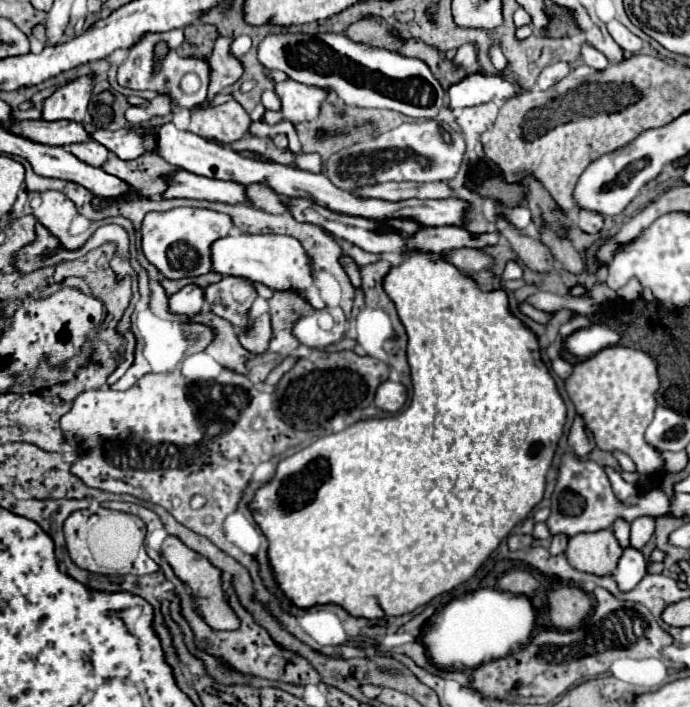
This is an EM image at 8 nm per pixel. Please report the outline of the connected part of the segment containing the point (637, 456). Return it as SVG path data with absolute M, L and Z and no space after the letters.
M604 347L594 357L574 365L574 371L564 379L564 387L576 407L576 413L584 419L586 427L592 431L598 449L602 451L622 451L634 463L638 473L628 473L631 483L636 486L647 484L662 473L662 457L644 441L644 431L650 425L656 409L654 393L658 391L658 363L648 353L628 349L628 347Z

